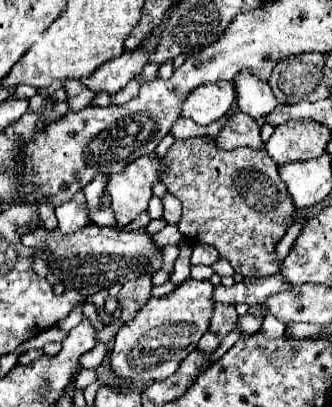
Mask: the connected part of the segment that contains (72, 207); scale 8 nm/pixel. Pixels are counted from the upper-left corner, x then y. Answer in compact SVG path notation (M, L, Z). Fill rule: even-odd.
M81 191L81 193L75 193L75 197L71 201L61 203L61 205L55 207L55 215L57 215L57 221L59 221L59 231L63 235L75 233L89 223L87 211L79 207L79 203L83 203L83 201L85 201L85 195Z

